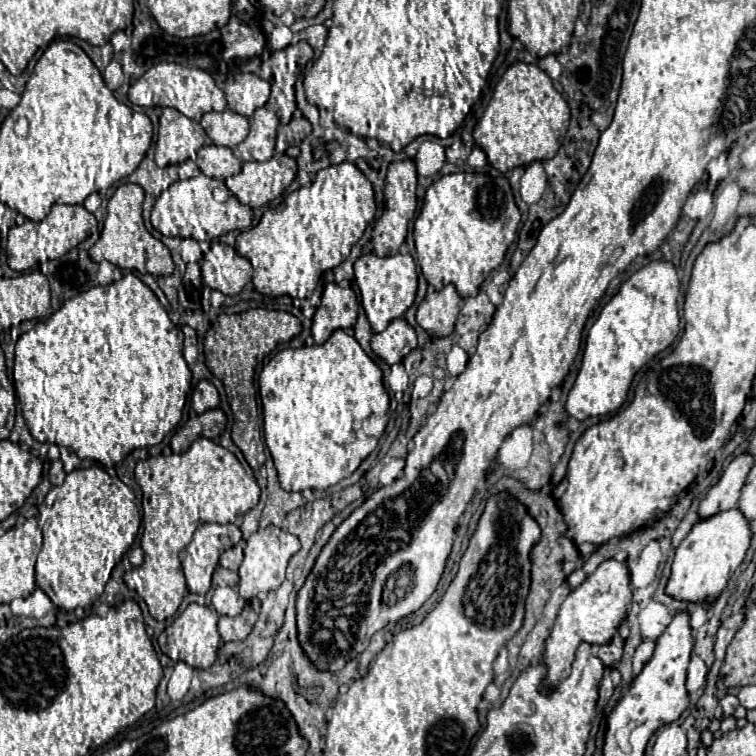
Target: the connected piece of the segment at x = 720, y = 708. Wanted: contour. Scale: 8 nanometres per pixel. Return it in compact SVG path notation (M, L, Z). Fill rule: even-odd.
M726 694L726 696L718 702L718 706L716 706L716 718L722 720L722 718L726 718L726 716L732 716L734 710L738 708L738 704L740 704L740 702L738 702L736 696Z

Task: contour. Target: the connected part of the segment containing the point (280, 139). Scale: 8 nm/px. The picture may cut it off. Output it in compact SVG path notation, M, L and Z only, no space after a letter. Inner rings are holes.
M293 118L289 124L278 128L275 151L285 153L290 146L299 146L311 132L312 125L307 119Z

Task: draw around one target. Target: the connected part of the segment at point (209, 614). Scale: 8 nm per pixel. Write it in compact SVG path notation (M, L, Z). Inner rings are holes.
M190 604L159 636L158 645L161 651L170 656L174 662L182 660L192 668L210 668L216 662L218 644L220 644L220 634L216 630L216 624L218 624L216 610L200 604Z

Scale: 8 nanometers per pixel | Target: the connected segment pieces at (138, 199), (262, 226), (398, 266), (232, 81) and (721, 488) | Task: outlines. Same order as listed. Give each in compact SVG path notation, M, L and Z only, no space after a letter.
M126 182L114 192L114 196L108 202L100 238L90 248L90 258L96 264L108 260L122 270L136 270L140 274L152 274L152 276L168 276L174 272L170 250L146 230L142 222L142 202L144 202L144 190L138 184Z
M342 162L320 170L310 186L288 194L280 206L268 208L258 226L238 234L236 252L252 262L252 284L260 294L308 298L322 274L350 256L350 248L362 238L374 214L372 184L354 164Z
M364 254L354 262L354 276L360 288L362 306L372 326L372 332L384 332L392 320L402 318L404 312L414 304L418 274L416 274L416 266L410 254L396 254L390 258Z
M236 74L226 80L224 94L228 100L228 108L248 118L256 108L268 102L270 82L258 78L256 74Z
M748 452L738 454L728 468L724 470L724 474L720 476L718 484L714 484L710 488L710 492L706 494L706 498L700 502L700 518L708 518L720 510L728 510L734 508L738 504L740 498L740 490L746 484L748 472L754 466L754 456Z

